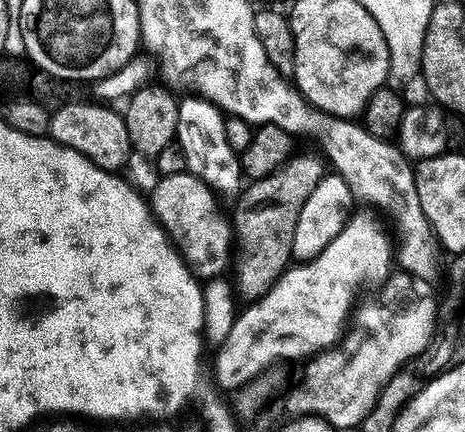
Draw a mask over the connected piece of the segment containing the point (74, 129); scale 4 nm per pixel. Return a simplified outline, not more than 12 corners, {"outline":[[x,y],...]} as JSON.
{"outline":[[106,103],[62,105],[49,138],[96,167],[132,157],[126,118]]}

